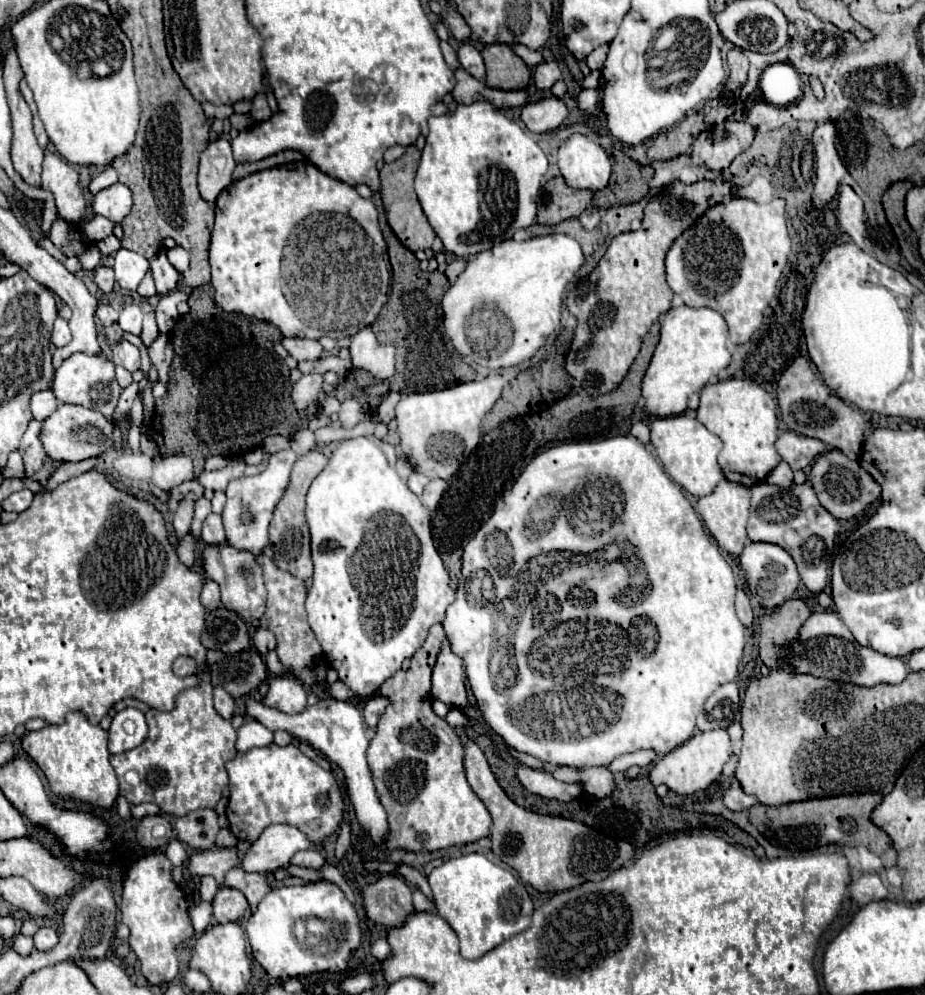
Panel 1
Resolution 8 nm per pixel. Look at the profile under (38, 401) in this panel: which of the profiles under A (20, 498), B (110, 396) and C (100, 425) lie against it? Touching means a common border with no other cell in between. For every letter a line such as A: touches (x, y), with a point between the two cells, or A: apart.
A: apart
B: touches (54, 396)
C: touches (51, 414)

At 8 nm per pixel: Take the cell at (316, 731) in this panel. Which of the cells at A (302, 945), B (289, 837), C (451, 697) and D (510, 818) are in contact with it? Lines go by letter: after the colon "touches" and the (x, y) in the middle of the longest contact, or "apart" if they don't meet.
A: apart
B: apart
C: apart
D: apart

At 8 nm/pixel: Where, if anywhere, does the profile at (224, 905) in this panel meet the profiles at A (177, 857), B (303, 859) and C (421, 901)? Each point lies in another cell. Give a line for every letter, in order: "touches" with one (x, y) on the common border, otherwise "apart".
A: apart
B: apart
C: apart

